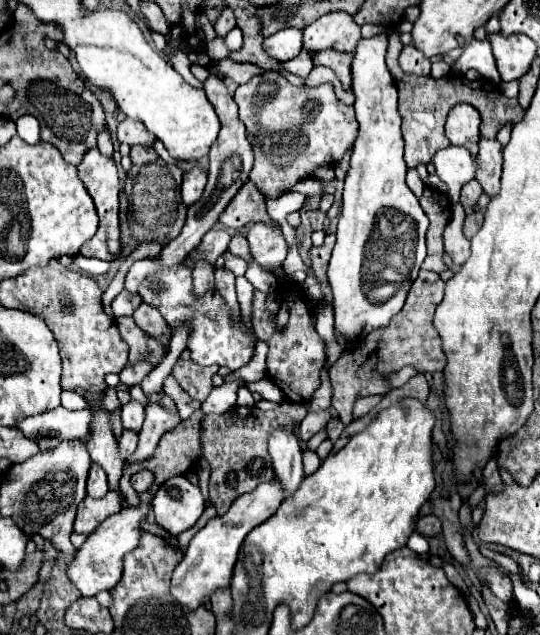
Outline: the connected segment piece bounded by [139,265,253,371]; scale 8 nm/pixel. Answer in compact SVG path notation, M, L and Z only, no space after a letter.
M171 267L169 271L163 271L155 277L145 279L139 287L139 295L145 303L157 307L163 315L163 319L171 325L177 327L183 321L191 323L191 335L187 341L187 347L191 351L191 359L199 365L227 365L229 369L237 371L239 367L247 365L251 355L253 355L253 343L245 335L243 321L237 325L232 322L232 309L227 307L223 297L219 295L217 289L209 289L203 299L193 299L193 285L191 285L191 271L183 267Z

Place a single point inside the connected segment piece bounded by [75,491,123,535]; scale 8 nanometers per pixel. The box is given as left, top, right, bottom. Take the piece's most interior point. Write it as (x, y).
(93, 512)

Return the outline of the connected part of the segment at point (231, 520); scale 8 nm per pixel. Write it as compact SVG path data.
M275 481L263 483L257 487L257 491L249 495L241 495L233 501L233 507L223 517L213 517L189 543L187 553L183 555L183 561L175 567L173 579L171 579L171 595L179 605L185 605L187 609L195 611L199 607L209 605L209 597L217 589L229 589L233 567L237 563L237 555L241 549L243 539L249 531L253 531L257 525L267 521L277 507L281 505L283 495L281 487L277 487Z

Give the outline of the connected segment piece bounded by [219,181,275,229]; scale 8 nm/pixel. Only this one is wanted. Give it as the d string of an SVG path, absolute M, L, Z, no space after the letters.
M247 181L241 191L233 197L233 203L229 203L229 211L225 211L225 215L221 215L219 223L231 229L241 229L249 223L257 223L257 221L265 221L265 223L275 223L269 219L267 209L265 209L265 195L259 193L259 189L255 187L253 181Z

